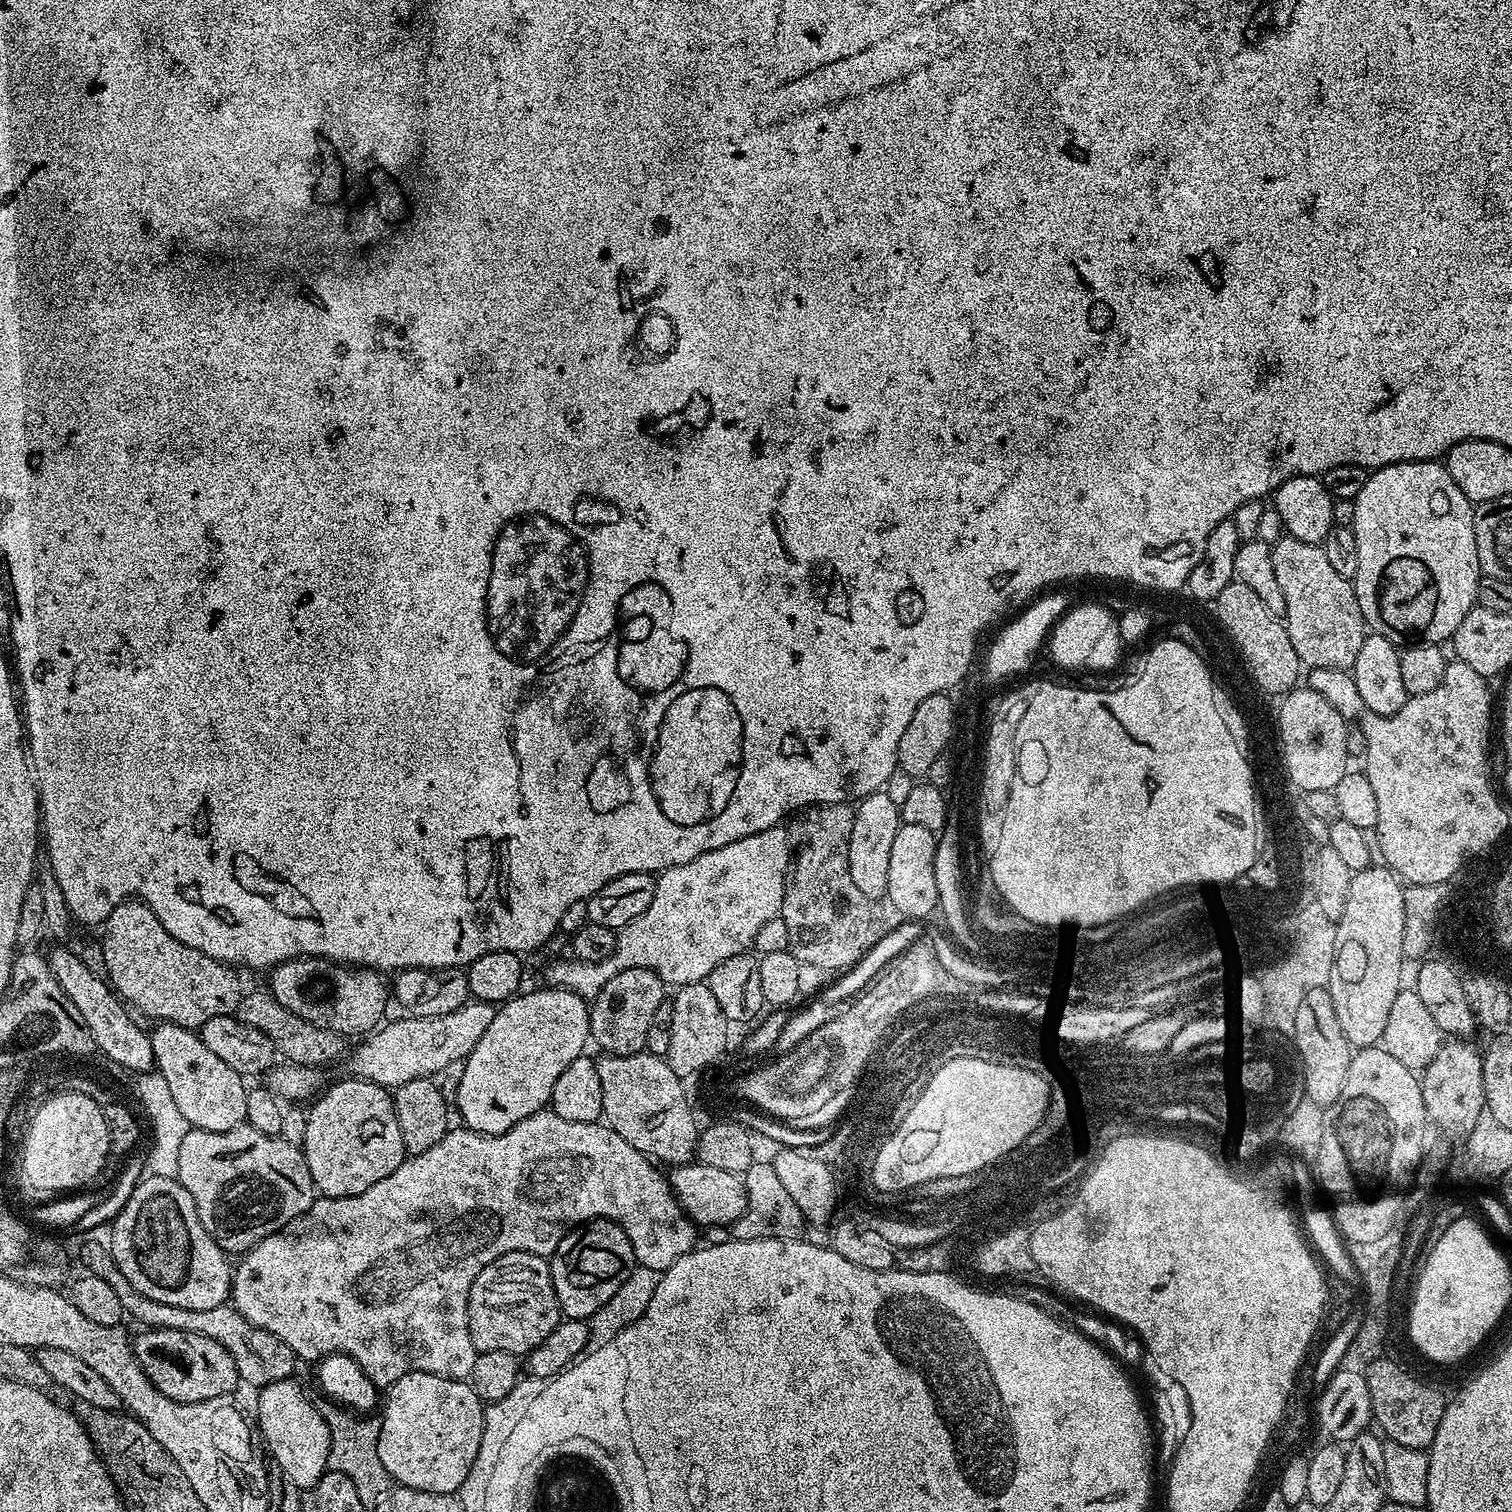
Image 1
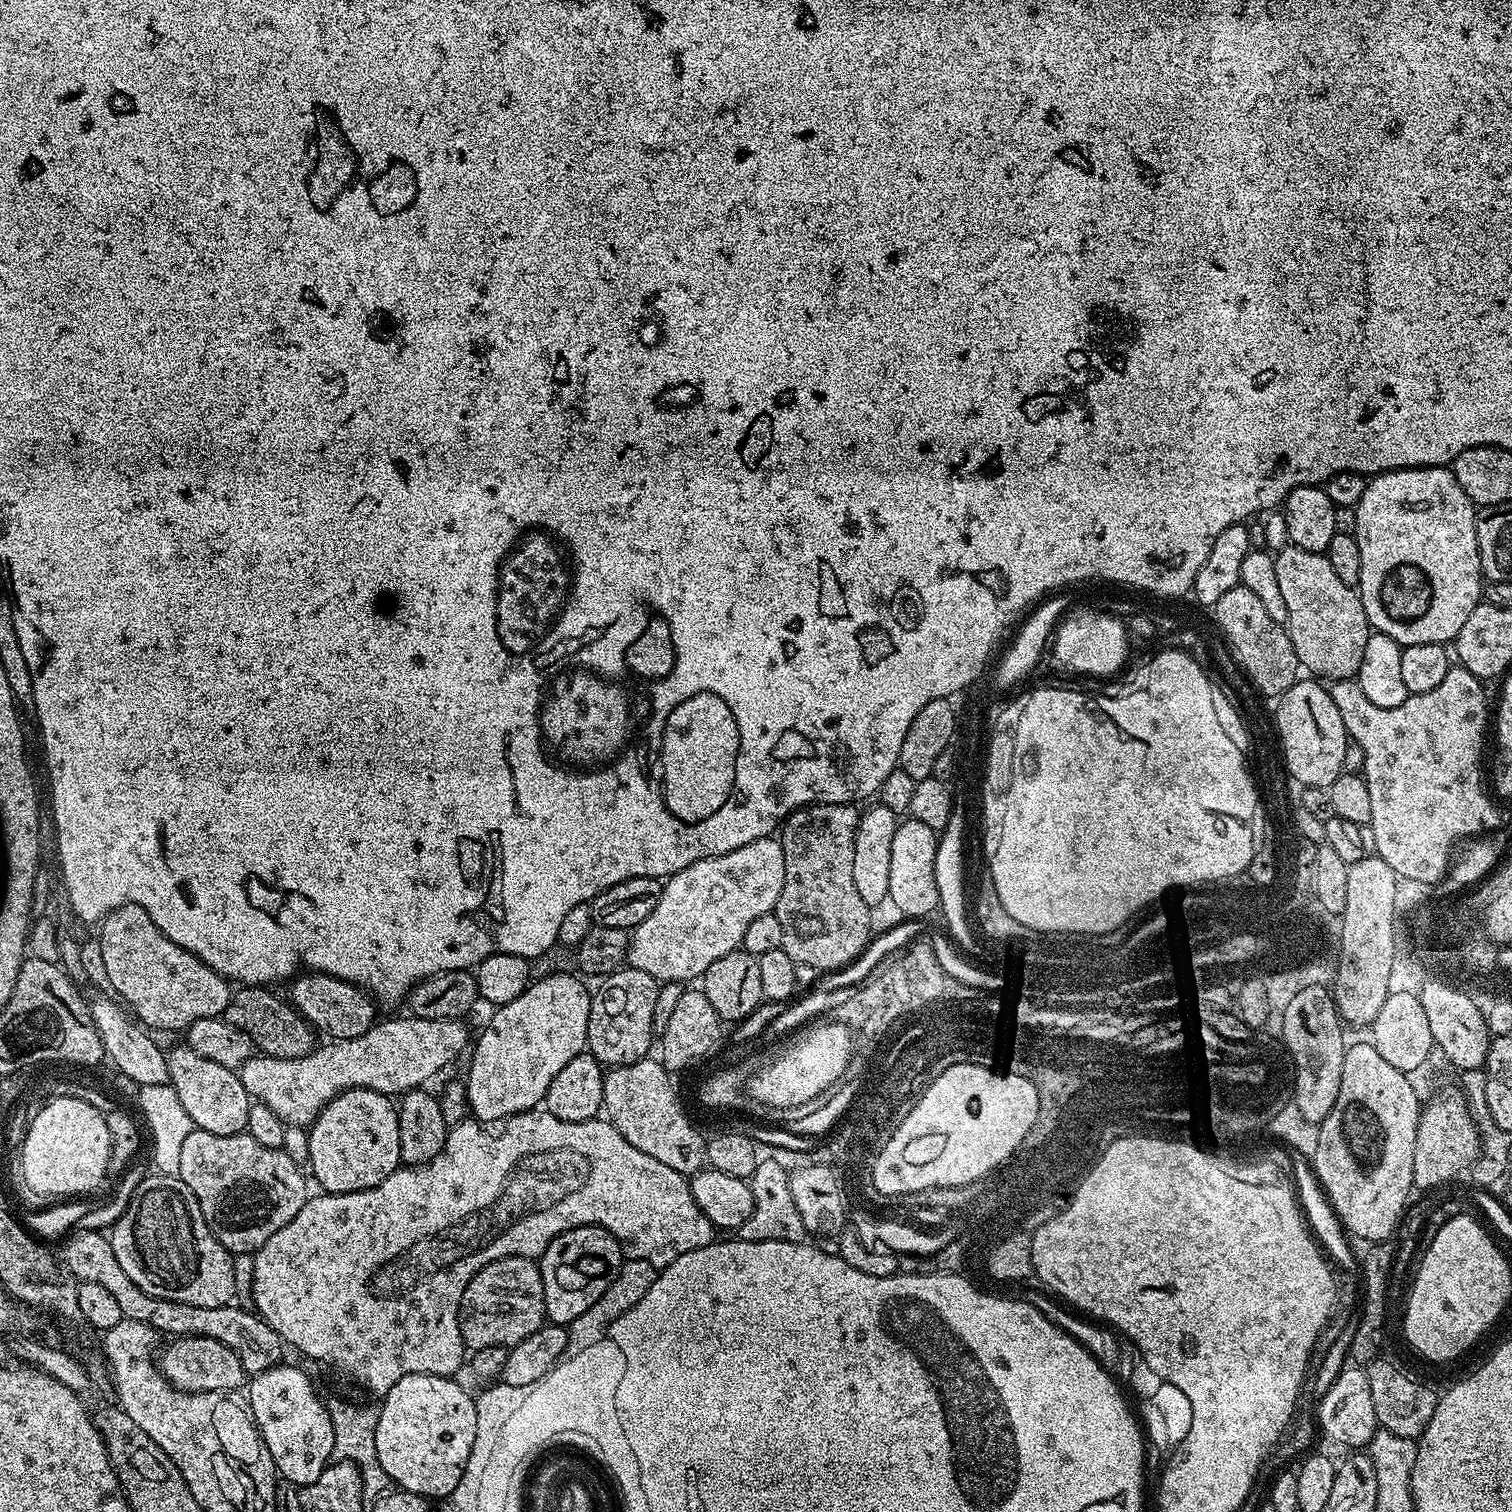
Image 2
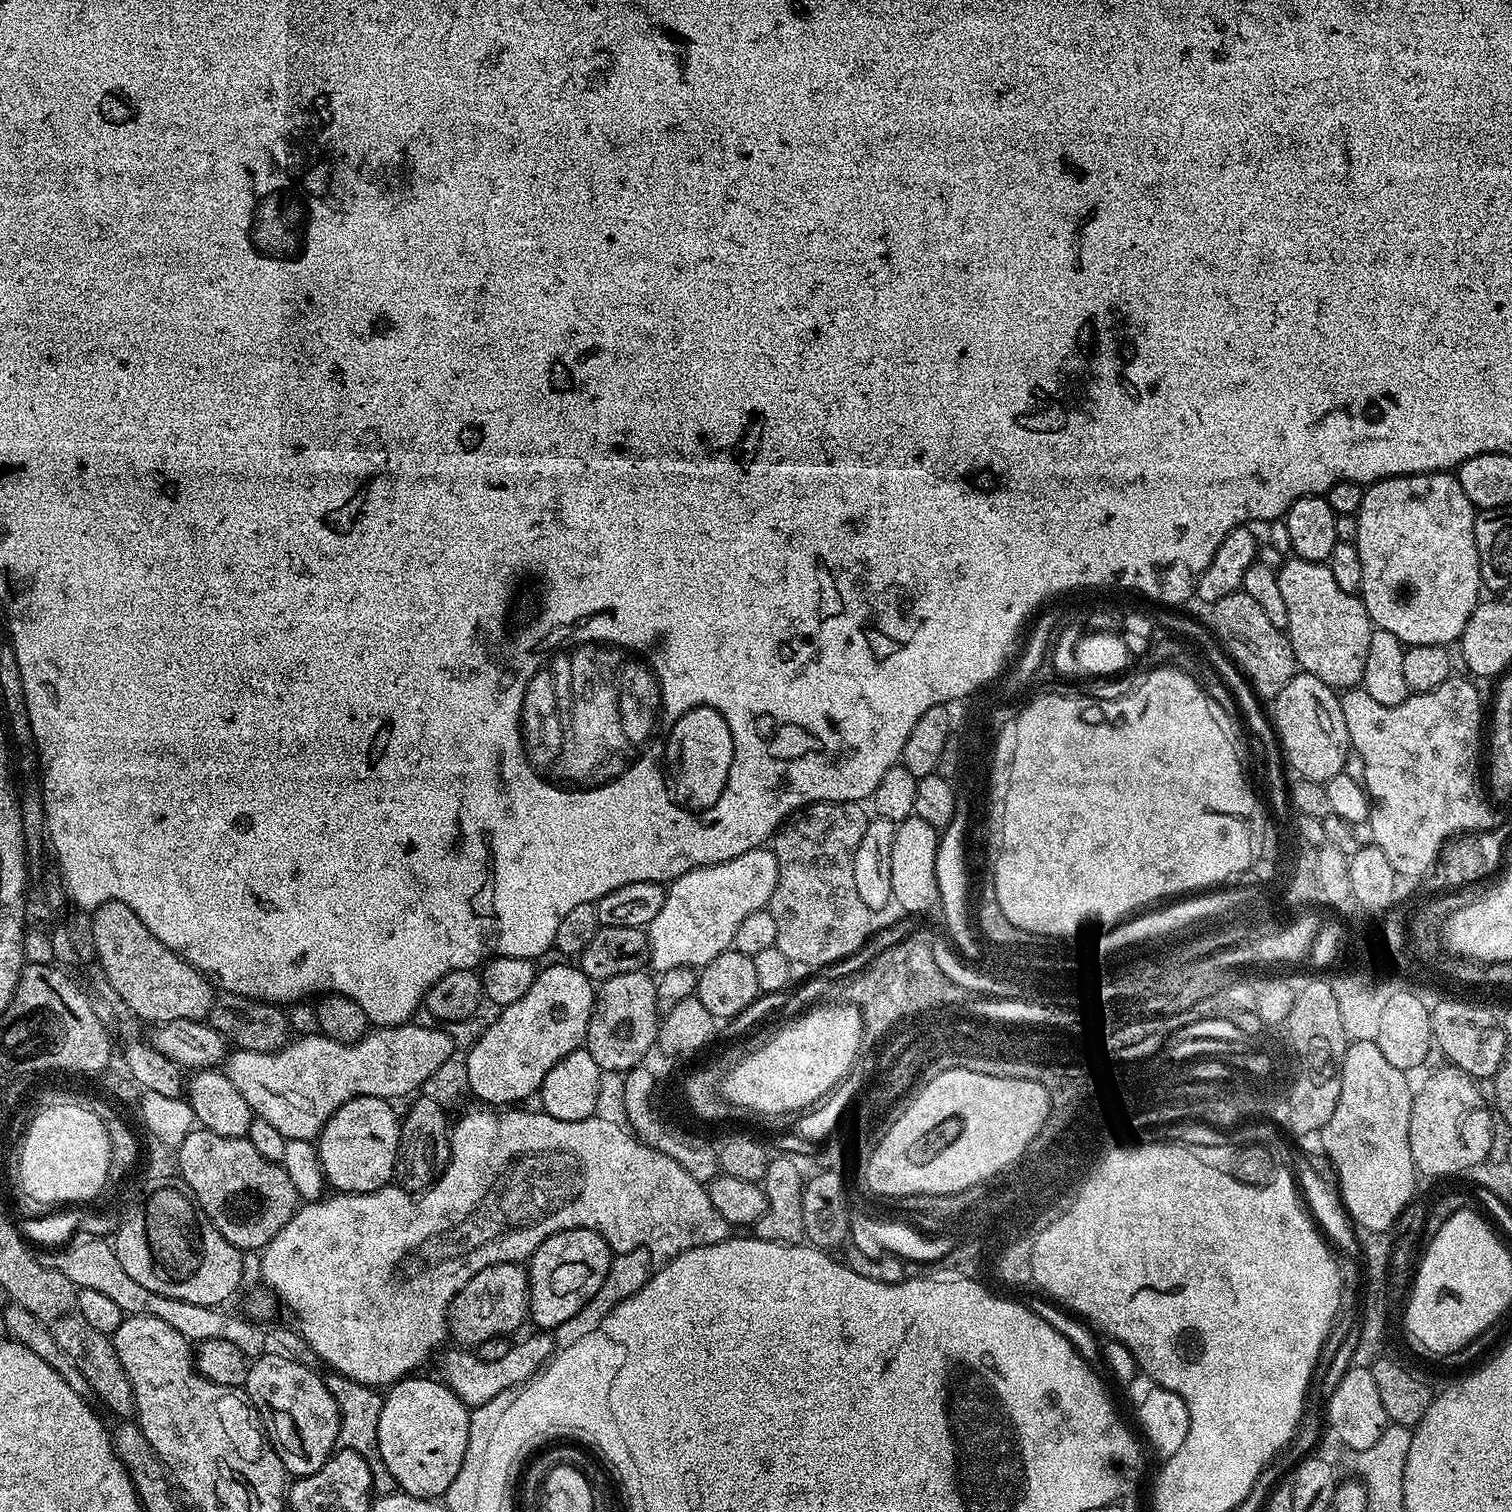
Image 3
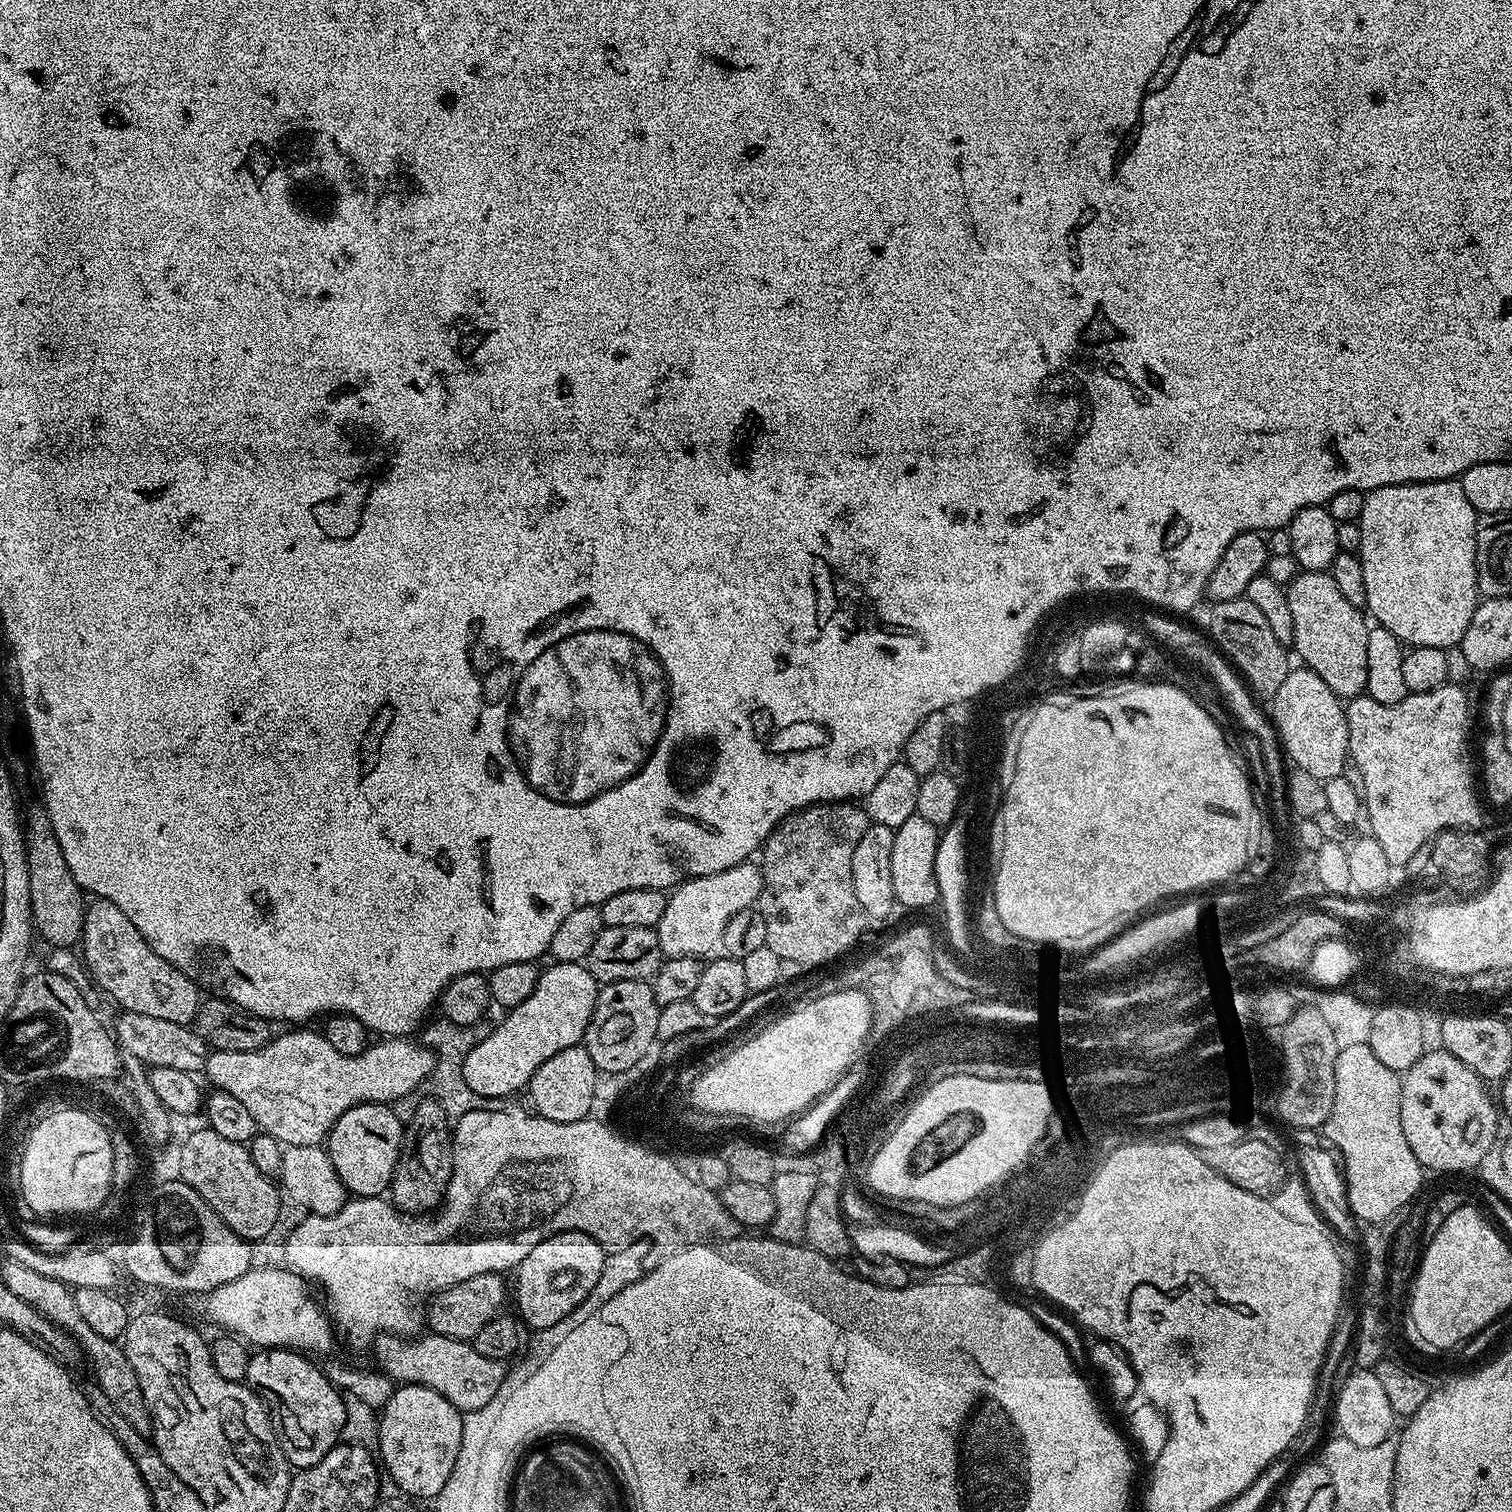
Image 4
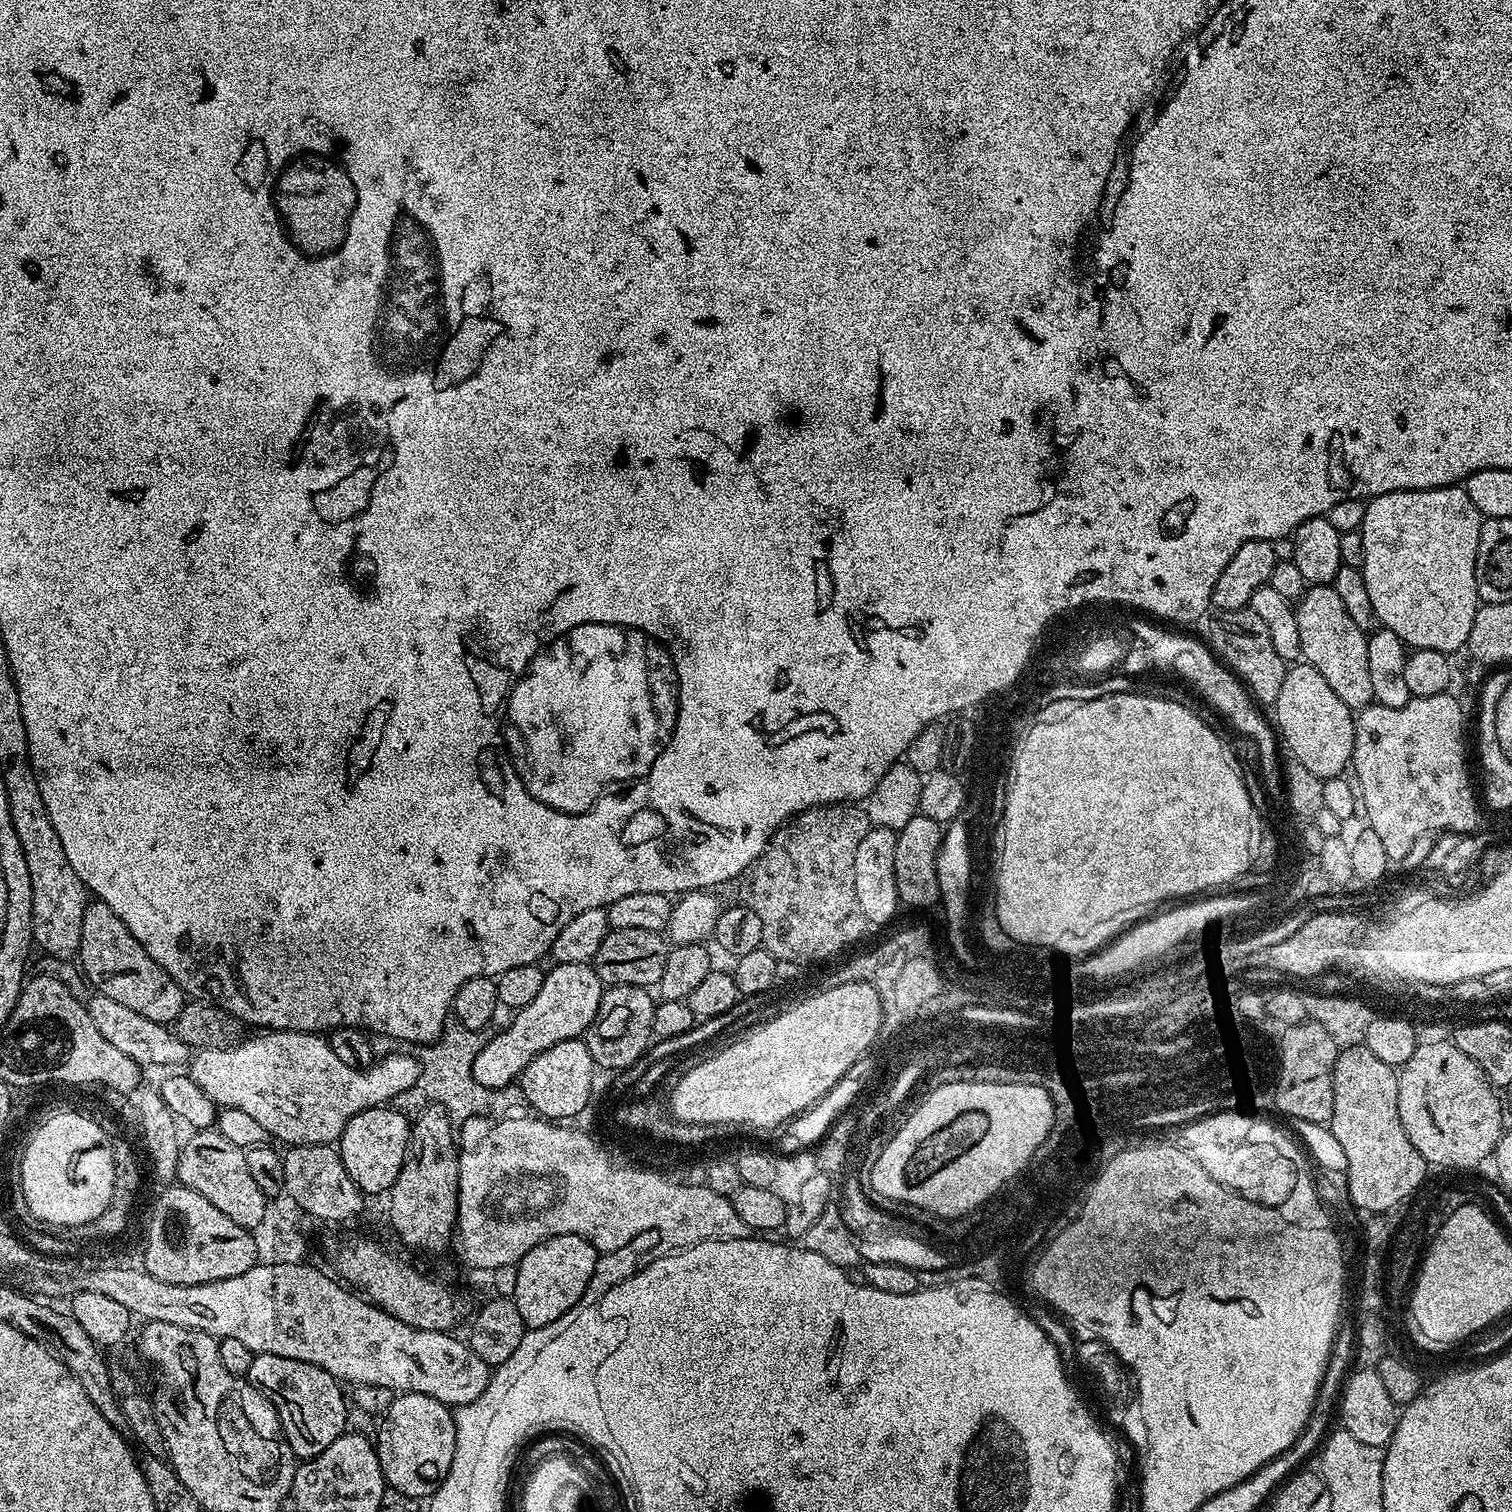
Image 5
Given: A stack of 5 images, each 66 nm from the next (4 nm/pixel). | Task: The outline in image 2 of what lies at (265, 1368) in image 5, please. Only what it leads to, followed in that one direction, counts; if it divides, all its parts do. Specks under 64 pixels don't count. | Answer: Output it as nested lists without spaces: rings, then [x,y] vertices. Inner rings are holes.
[[[284,1363],[267,1368],[265,1372],[255,1373],[246,1388],[247,1407],[250,1409],[252,1419],[256,1421],[256,1427],[260,1429],[260,1437],[264,1440],[264,1447],[272,1456],[277,1473],[287,1483],[297,1486],[309,1484],[319,1478],[334,1456],[334,1429],[330,1422],[330,1414],[327,1412],[325,1401],[316,1390],[318,1390],[317,1385],[302,1370]]]

